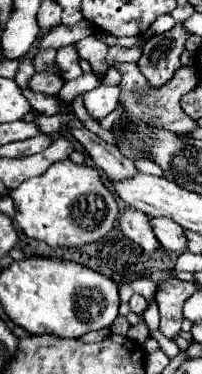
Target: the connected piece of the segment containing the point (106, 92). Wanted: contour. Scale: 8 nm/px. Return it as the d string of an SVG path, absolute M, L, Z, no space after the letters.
M101 84L101 86L93 88L89 94L85 94L85 108L89 110L89 114L91 114L95 120L101 120L101 118L105 118L111 110L117 108L117 104L119 104L119 94L121 94L121 88L119 88L119 86Z

